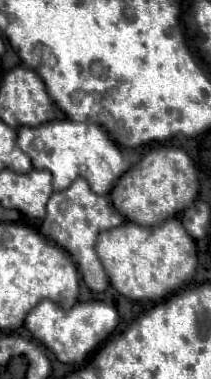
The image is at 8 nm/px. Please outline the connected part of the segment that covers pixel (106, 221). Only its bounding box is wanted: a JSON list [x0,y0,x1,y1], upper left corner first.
[39,177,125,291]

